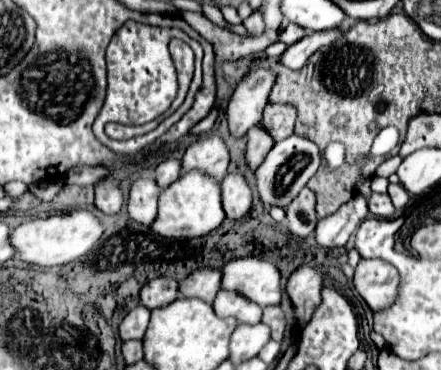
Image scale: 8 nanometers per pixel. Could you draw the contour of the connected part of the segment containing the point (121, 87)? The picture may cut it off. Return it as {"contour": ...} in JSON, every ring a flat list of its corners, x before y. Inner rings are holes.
{"contour":[[127,22,121,26,121,30,113,36,111,44,106,49,107,78,109,78,109,88,107,88,107,98,105,104,101,108,97,118,95,119,92,130,95,136,109,146,113,152,117,154,135,154,141,148,145,148,147,144,155,142,161,134,167,132,167,128,171,128,177,120,181,120,181,116,187,112,187,108,193,104,195,92,201,86,201,60,203,60,203,50,201,44,197,40,193,40,191,36,187,36,183,30,177,28,161,28,149,26,147,24,137,24,137,22],[173,38,181,38,185,40,191,48,193,48,195,56,195,70,189,88,189,96,183,102,183,106,171,114,169,118,165,118,153,132,139,136,139,138,131,138,131,140,111,140,107,138,105,133,105,125,109,122,119,122,119,124,145,124,155,120,157,116,161,116,171,102,177,96,177,74,175,74,175,66,171,60,171,54,167,50,169,42]]}

